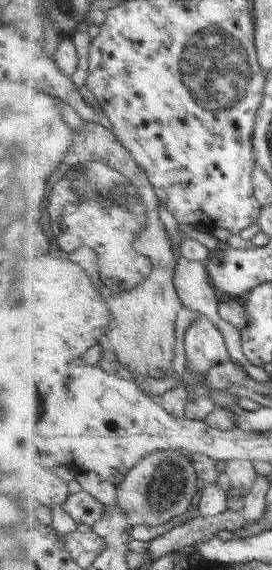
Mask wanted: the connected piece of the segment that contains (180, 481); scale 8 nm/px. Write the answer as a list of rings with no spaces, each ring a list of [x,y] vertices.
[[[159,450],[144,457],[128,474],[124,482],[116,486],[116,503],[128,516],[133,526],[165,525],[171,519],[185,515],[191,501],[203,491],[204,484],[197,477],[191,459],[183,457],[180,451]]]

